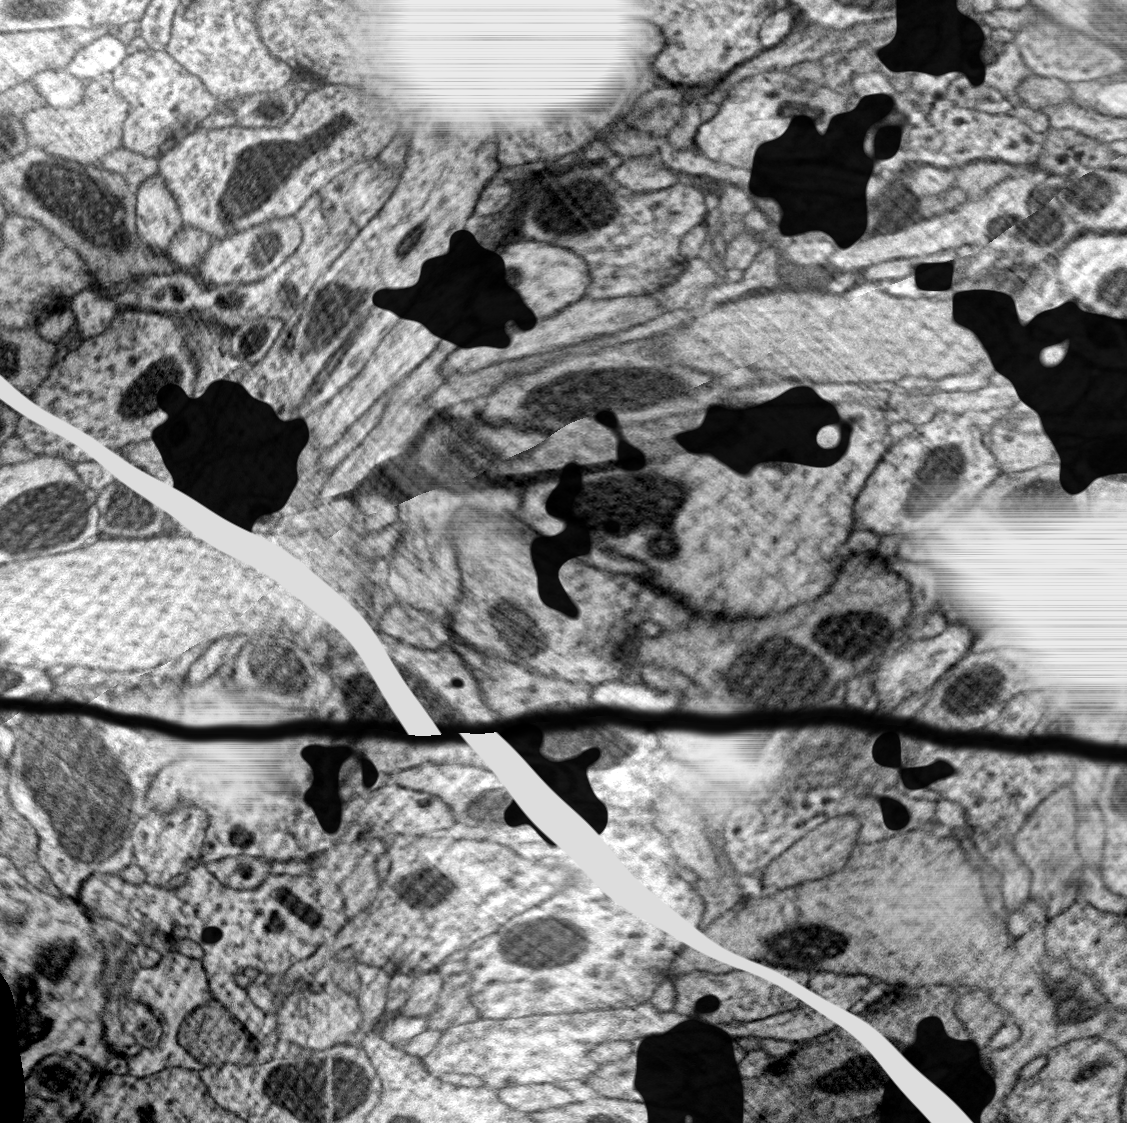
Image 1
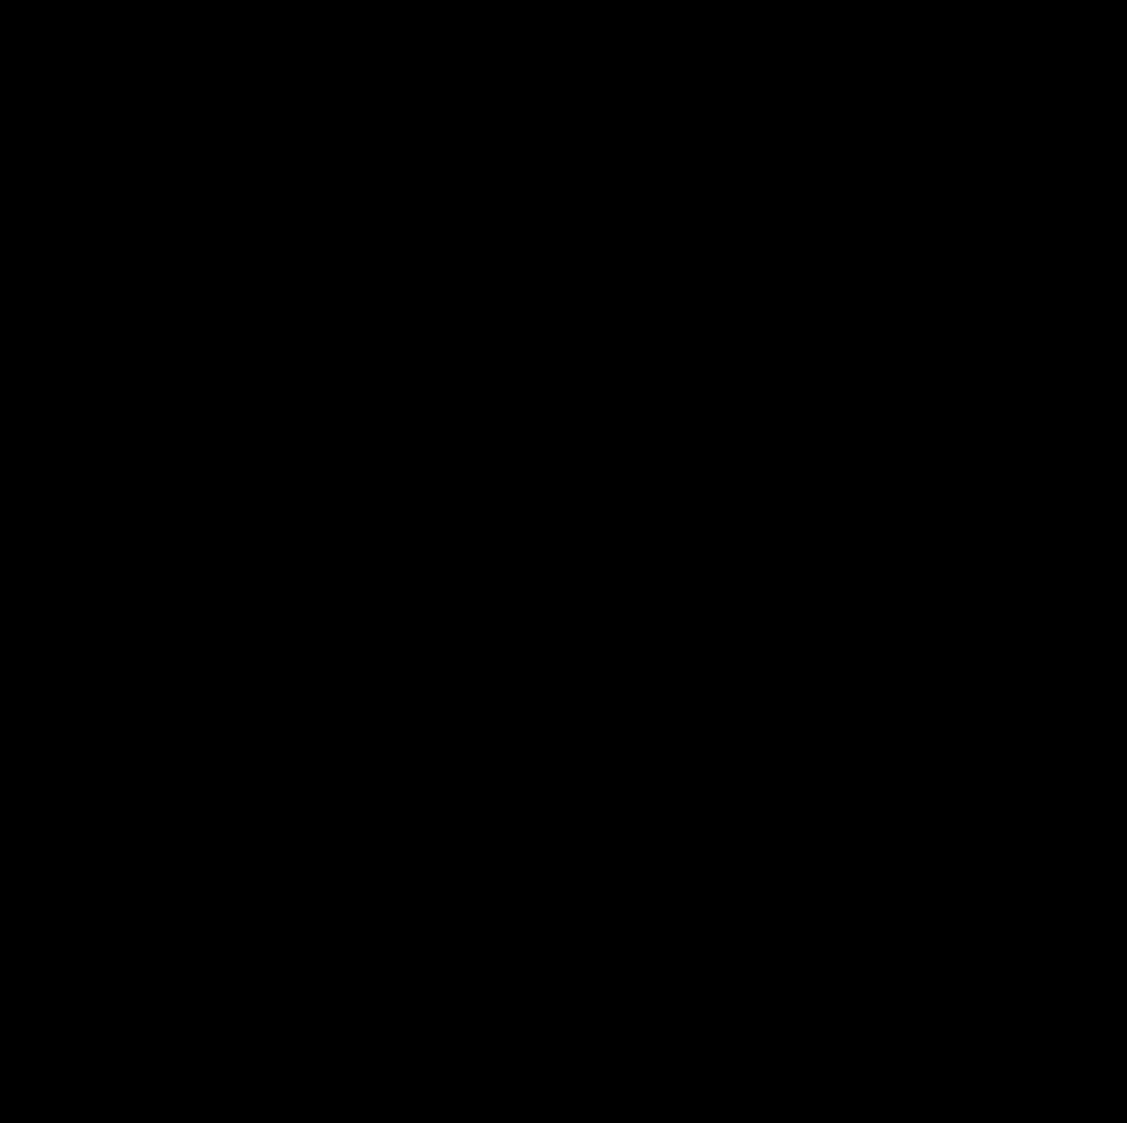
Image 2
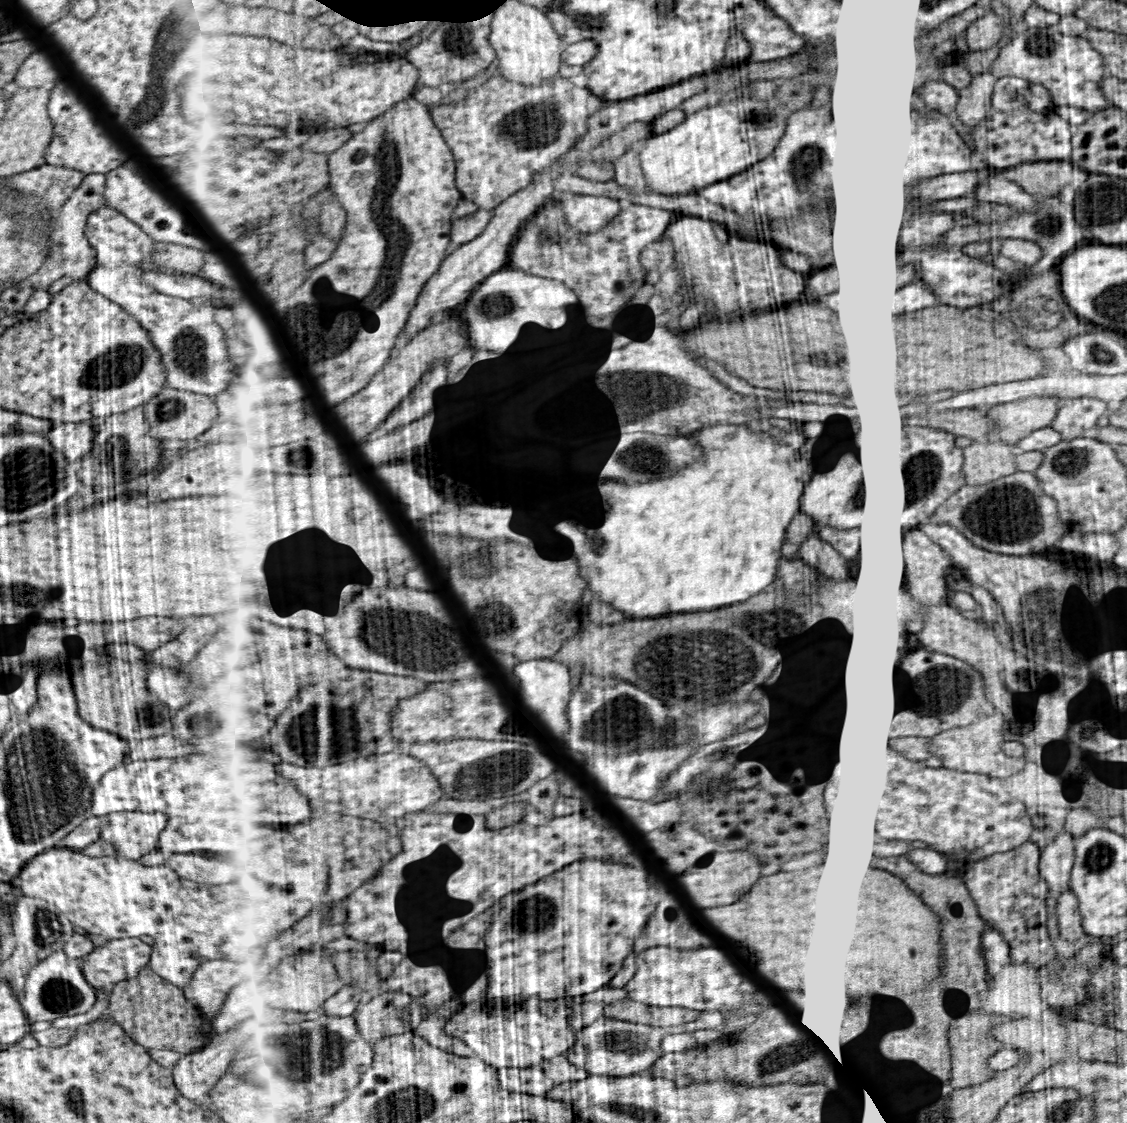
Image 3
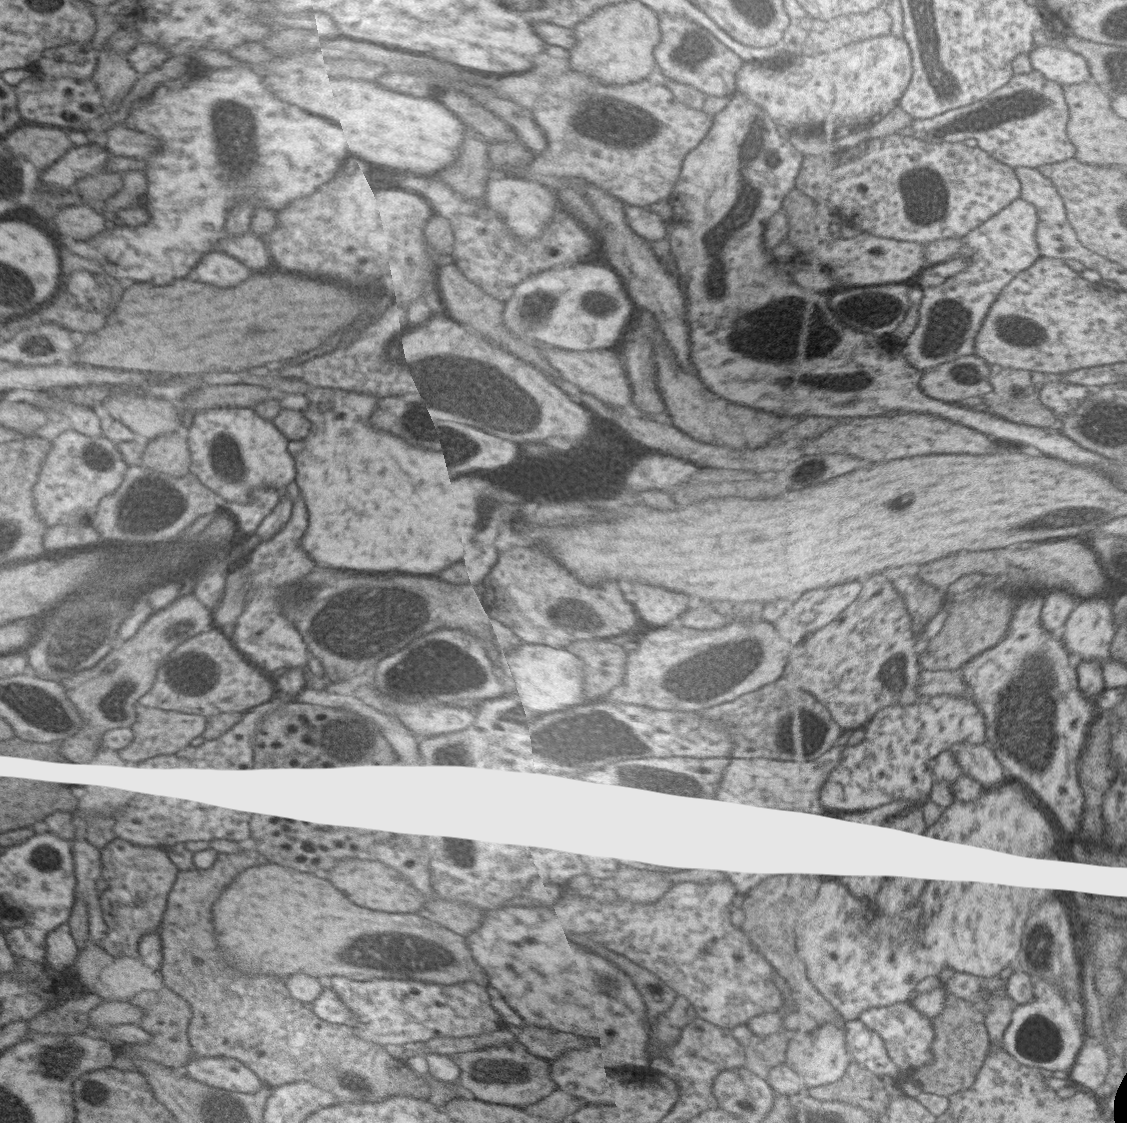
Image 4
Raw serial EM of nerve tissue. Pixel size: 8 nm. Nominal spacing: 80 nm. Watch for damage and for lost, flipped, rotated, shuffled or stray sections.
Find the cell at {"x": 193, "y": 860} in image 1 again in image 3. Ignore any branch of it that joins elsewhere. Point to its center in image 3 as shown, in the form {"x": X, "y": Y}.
{"x": 132, "y": 834}

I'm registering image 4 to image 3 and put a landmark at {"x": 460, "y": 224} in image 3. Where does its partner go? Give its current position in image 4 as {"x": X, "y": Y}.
{"x": 659, "y": 223}

